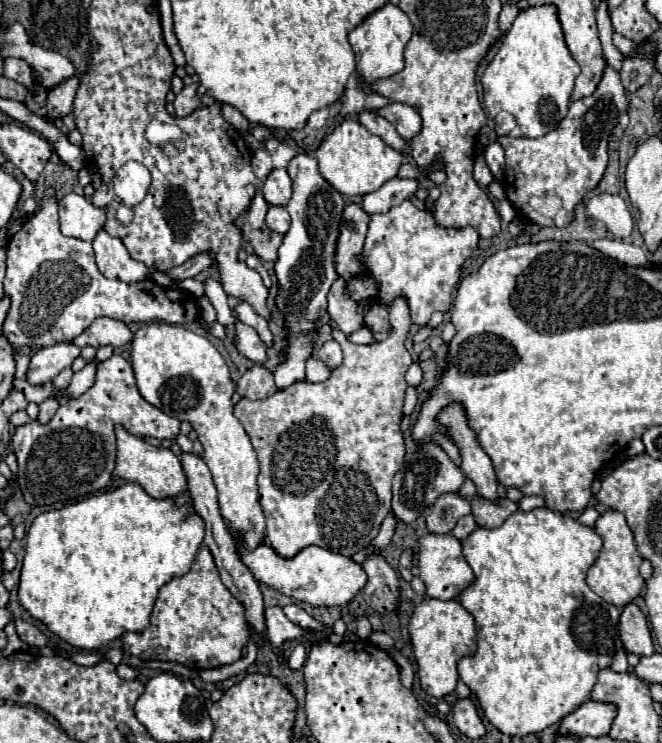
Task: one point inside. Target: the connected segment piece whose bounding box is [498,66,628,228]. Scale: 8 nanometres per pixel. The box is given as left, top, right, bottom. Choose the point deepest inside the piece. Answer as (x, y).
(563, 166)

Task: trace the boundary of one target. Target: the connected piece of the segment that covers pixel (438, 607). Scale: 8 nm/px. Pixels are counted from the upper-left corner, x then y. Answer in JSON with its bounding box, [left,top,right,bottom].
[408,598,476,698]

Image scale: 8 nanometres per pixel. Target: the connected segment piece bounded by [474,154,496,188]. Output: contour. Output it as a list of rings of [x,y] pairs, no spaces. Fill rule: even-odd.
[[[478,154],[474,160],[474,180],[484,188],[496,180],[494,174],[490,174],[490,168],[486,166],[486,160],[482,154]]]

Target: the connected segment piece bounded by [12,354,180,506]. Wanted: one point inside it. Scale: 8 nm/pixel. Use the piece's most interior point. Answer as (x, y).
(73, 455)

